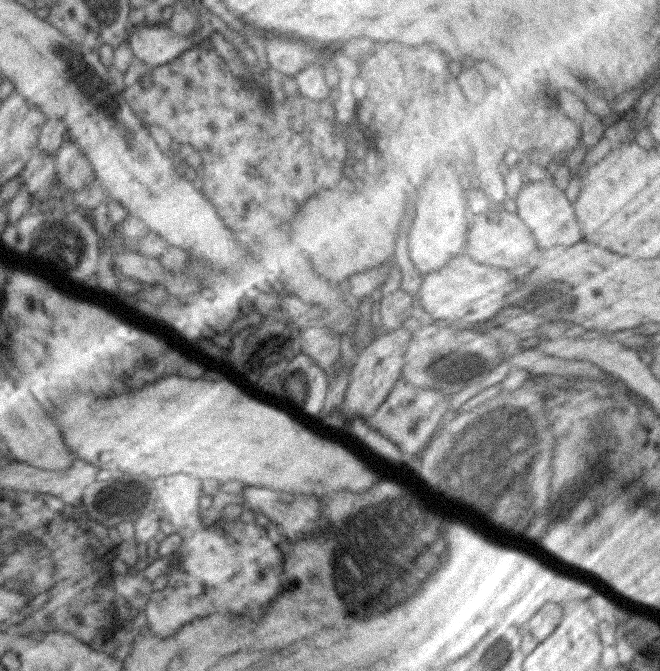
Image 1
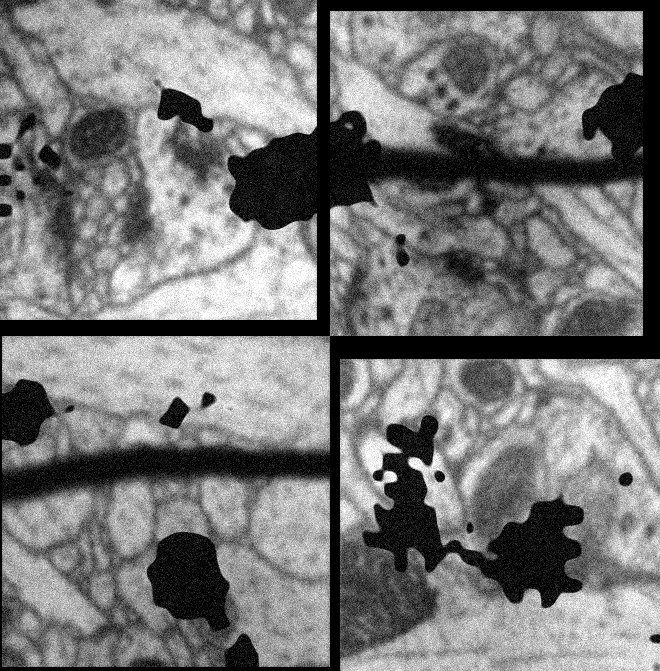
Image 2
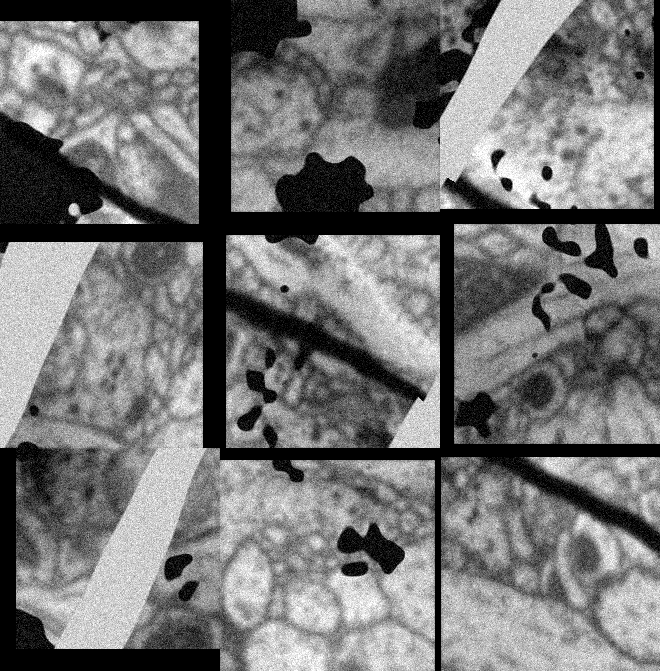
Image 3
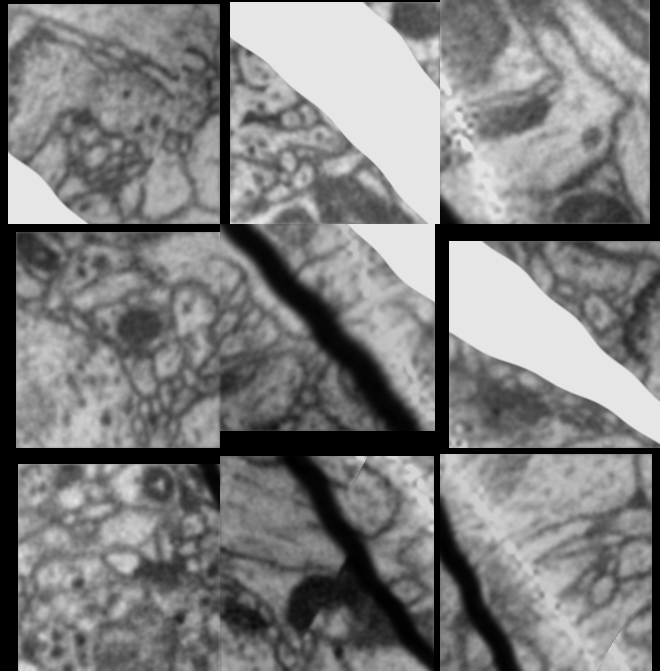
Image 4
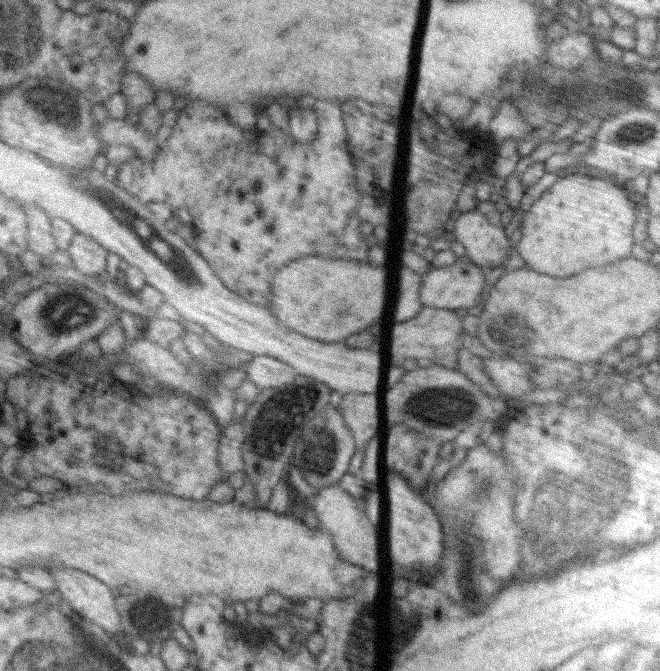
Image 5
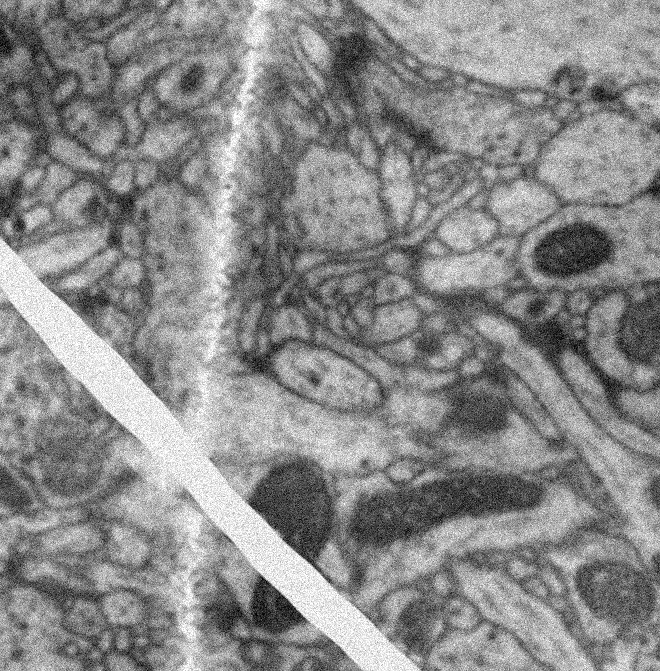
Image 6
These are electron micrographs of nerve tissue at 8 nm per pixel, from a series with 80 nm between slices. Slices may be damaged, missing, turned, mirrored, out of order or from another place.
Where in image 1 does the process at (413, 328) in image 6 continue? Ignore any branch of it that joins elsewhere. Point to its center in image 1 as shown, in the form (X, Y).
(376, 370)

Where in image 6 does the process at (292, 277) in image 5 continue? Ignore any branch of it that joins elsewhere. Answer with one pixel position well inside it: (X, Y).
(331, 206)

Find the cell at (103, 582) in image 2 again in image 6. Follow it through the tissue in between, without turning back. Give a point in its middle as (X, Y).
(393, 287)

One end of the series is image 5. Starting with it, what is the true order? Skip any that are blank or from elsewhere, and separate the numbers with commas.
5, 2, 1, 3, 4, 6

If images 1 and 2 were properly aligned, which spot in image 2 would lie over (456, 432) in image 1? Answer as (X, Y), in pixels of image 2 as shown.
(494, 451)

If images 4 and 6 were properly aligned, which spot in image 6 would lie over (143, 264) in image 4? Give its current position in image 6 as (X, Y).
(68, 521)

